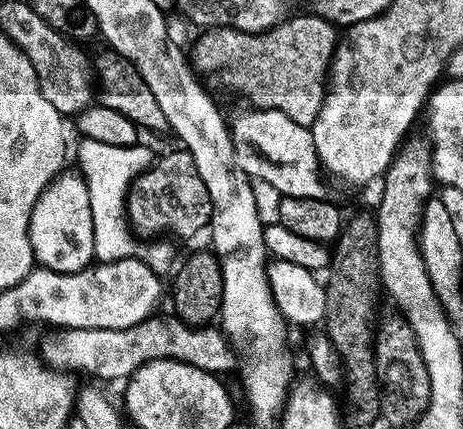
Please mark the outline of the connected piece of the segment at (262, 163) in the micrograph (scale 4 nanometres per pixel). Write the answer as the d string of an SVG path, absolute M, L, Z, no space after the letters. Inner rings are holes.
M247 110L243 112L234 121L230 121L229 129L231 132L231 141L235 147L235 157L237 166L245 170L245 174L250 176L252 181L260 185L268 184L271 188L276 188L280 197L289 200L317 200L324 195L323 180L319 177L321 165L317 146L313 142L311 129L305 126L297 126L293 118L285 118L285 114L280 112L269 112L266 110Z

